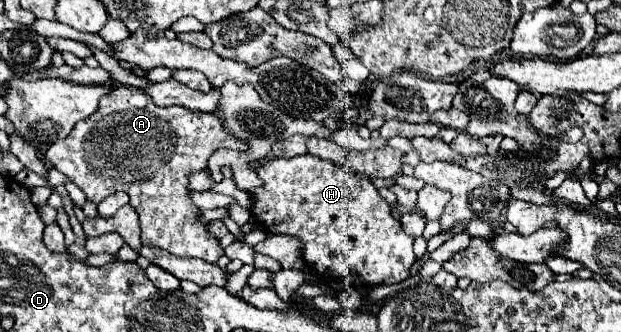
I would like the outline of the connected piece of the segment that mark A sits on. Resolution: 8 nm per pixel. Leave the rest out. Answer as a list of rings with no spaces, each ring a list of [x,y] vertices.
[[[115,87],[101,97],[99,109],[91,117],[45,151],[45,161],[65,173],[95,205],[105,199],[105,193],[125,191],[139,215],[143,245],[165,249],[177,257],[199,257],[215,263],[223,249],[207,233],[205,223],[197,221],[199,209],[187,197],[187,175],[205,169],[207,159],[219,147],[237,151],[249,148],[223,129],[215,113],[157,107],[143,89]]]

